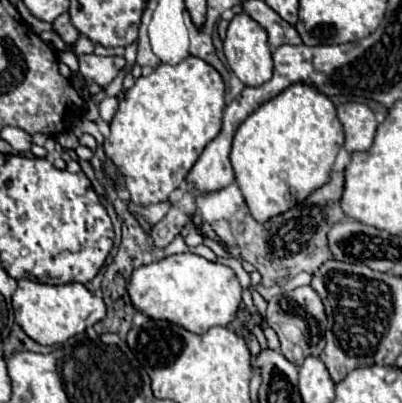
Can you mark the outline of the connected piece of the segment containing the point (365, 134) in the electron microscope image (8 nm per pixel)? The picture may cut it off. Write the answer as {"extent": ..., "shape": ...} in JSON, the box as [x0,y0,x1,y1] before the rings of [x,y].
{"extent":[338,102,376,154],"shape":[[[348,102],[338,106],[338,120],[344,126],[344,136],[346,136],[346,152],[354,154],[358,150],[368,150],[374,140],[376,132],[376,118],[374,112],[356,102]]]}

